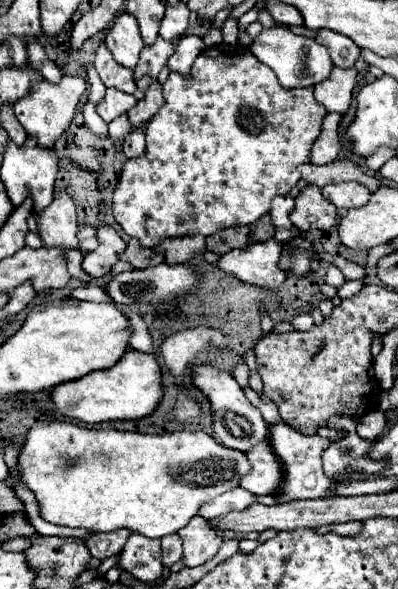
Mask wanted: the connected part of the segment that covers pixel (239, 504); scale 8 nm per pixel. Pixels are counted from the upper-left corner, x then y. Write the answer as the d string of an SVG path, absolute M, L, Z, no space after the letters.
M238 486L234 490L228 490L224 494L216 496L216 500L210 500L208 504L204 504L204 508L200 508L198 514L212 520L212 518L224 516L228 512L242 512L242 510L246 510L248 506L252 506L256 502L258 502L256 494L252 494L252 492Z

